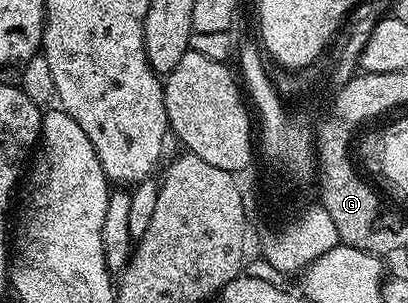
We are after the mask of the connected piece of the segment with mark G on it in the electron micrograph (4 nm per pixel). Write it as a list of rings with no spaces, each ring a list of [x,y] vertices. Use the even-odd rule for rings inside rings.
[[[318,123],[316,129],[316,159],[318,164],[317,191],[319,190],[319,204],[330,213],[334,221],[338,241],[353,248],[367,246],[367,226],[371,222],[375,200],[373,195],[377,190],[370,185],[366,177],[355,172],[354,167],[347,164],[345,158],[345,144],[347,144],[347,130],[339,124]]]

